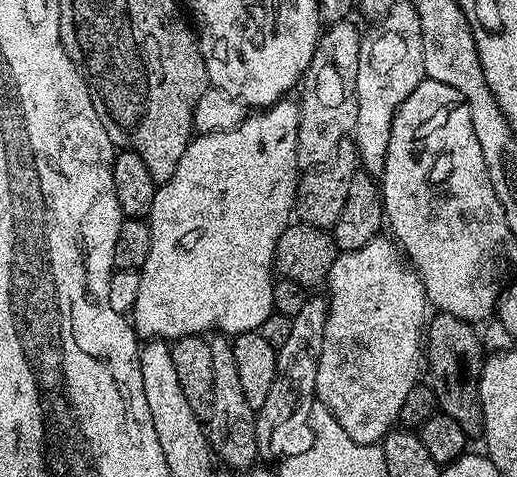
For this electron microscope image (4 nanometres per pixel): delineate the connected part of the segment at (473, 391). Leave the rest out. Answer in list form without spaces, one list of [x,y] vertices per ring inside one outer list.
[[[439,312],[431,315],[426,326],[426,378],[438,396],[443,413],[454,416],[462,424],[462,432],[480,436],[484,432],[484,416],[480,399],[480,373],[486,361],[486,346],[476,335],[477,327],[458,316]]]

